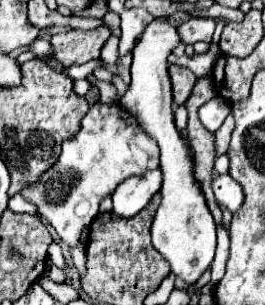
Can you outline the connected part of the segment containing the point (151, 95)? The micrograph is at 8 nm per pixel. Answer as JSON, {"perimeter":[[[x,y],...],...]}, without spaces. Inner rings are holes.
{"perimeter":[[[153,19],[147,29],[141,33],[141,41],[133,49],[133,65],[131,65],[131,85],[127,93],[119,99],[119,105],[125,107],[141,127],[157,141],[161,149],[161,169],[163,169],[163,201],[157,209],[151,235],[153,247],[167,259],[171,271],[193,285],[205,269],[211,265],[215,255],[215,221],[207,209],[205,197],[197,179],[193,177],[193,161],[189,157],[189,149],[175,127],[173,109],[171,109],[171,81],[167,73],[167,57],[171,49],[179,43],[177,29],[165,19]]]}

